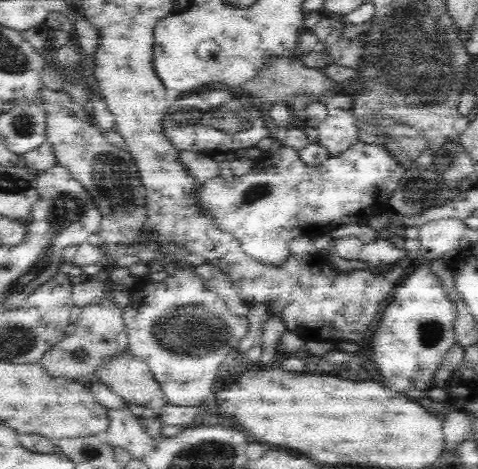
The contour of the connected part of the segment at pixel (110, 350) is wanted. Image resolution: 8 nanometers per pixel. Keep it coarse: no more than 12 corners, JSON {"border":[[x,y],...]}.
{"border":[[114,297],[84,306],[41,359],[50,375],[96,380],[95,368],[127,348]]}

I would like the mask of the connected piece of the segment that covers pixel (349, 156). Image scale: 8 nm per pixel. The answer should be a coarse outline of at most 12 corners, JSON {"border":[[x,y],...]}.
{"border":[[358,141],[253,156],[200,186],[246,253],[366,222],[404,171]]}

